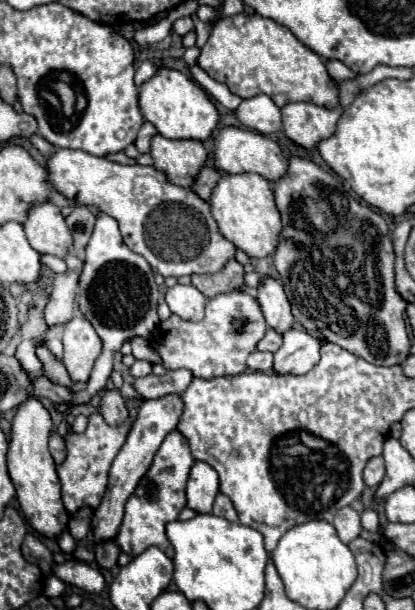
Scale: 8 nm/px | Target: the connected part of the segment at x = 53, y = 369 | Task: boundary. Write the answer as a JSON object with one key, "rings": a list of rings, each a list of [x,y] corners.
{"rings":[[[40,346],[40,348],[36,350],[36,354],[38,354],[38,358],[42,360],[42,364],[44,364],[44,374],[46,374],[50,380],[54,380],[54,382],[58,382],[58,384],[62,384],[62,386],[70,386],[70,384],[72,384],[68,372],[66,372],[66,368],[64,368],[64,364],[58,362],[46,346]]]}

